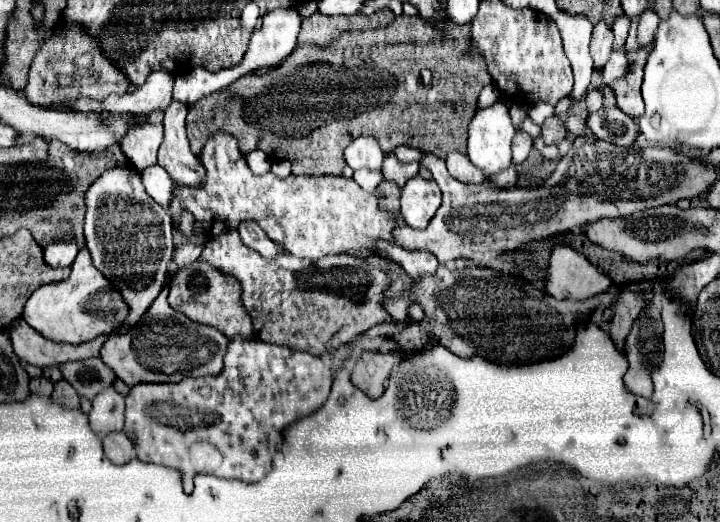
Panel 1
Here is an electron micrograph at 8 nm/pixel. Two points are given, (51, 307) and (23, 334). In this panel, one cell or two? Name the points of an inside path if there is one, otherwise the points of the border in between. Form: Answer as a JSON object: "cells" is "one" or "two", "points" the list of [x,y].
{"cells":"two","points":[[22,317],[32,328],[34,328],[34,330],[36,330],[36,332],[42,334],[44,338],[56,342]]}

